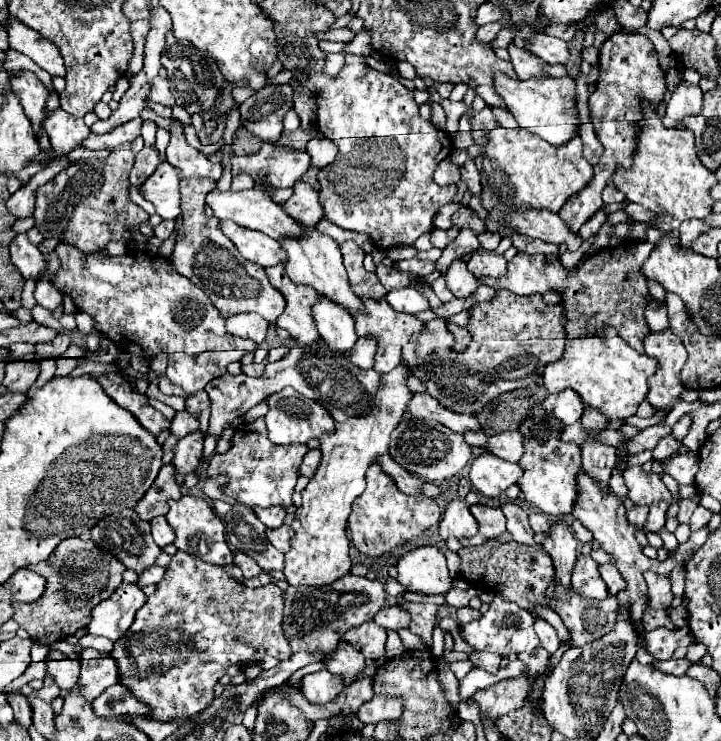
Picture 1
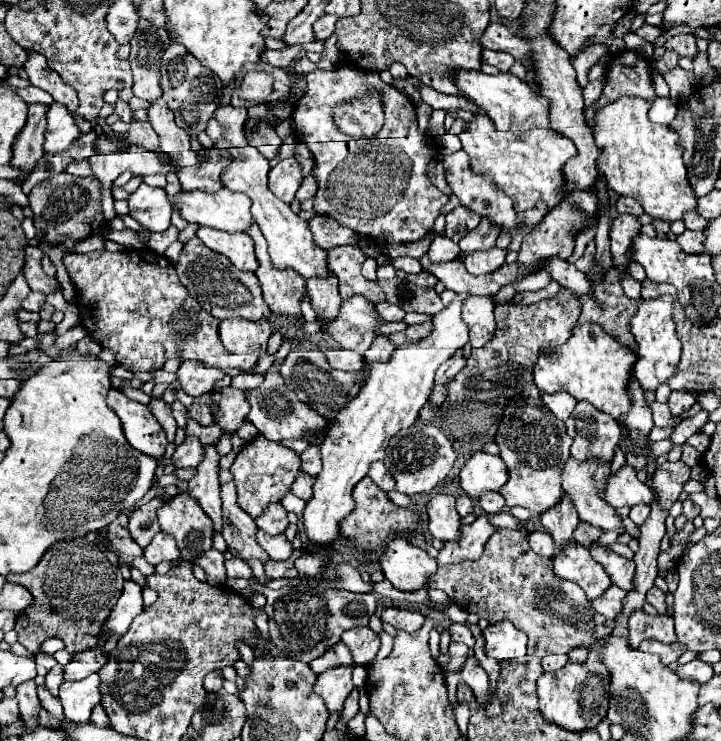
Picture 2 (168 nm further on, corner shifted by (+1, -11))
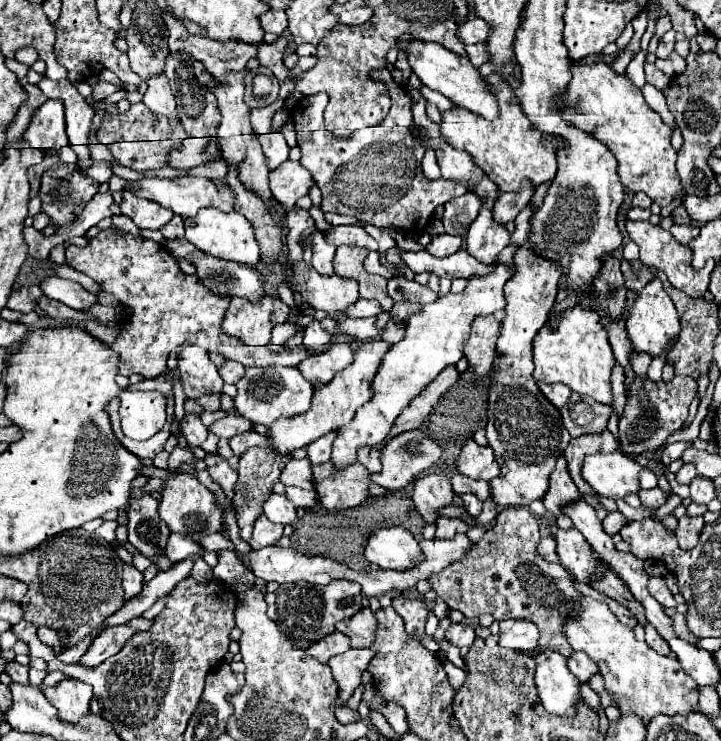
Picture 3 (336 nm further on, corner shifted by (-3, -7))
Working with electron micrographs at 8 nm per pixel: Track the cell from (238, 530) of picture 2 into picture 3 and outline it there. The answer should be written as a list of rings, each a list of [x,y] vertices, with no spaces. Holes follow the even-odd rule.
[[[207,455],[205,463],[207,463],[207,471],[209,471],[211,479],[223,489],[227,503],[235,511],[235,507],[233,507],[233,491],[235,491],[235,483],[237,483],[237,477],[239,477],[237,471],[231,469],[229,463],[219,455]]]

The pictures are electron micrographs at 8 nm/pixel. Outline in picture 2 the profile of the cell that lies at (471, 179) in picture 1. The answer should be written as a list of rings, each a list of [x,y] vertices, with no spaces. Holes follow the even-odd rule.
[[[463,151],[447,155],[443,159],[443,167],[445,167],[445,179],[447,179],[449,187],[453,189],[453,193],[457,195],[457,199],[461,201],[461,205],[469,207],[471,211],[475,211],[483,217],[495,219],[495,223],[503,223],[503,231],[517,231],[517,213],[513,209],[511,197],[503,195],[503,191],[495,185],[495,181],[489,175],[475,173],[469,165],[469,157]]]

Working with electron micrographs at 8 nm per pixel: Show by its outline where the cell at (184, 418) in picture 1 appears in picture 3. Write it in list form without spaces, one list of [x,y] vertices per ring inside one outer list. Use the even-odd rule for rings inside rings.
[[[229,413],[227,417],[211,423],[209,431],[215,433],[219,439],[231,439],[231,437],[243,433],[243,431],[251,431],[251,423],[247,419],[243,419],[241,415]]]

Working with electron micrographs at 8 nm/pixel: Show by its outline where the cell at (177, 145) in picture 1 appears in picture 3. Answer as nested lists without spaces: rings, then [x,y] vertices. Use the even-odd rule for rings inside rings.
[[[157,75],[157,77],[151,77],[147,81],[149,89],[147,93],[143,95],[143,103],[149,107],[149,111],[157,113],[157,115],[165,115],[167,121],[177,127],[179,125],[179,115],[177,115],[177,105],[175,105],[175,97],[173,97],[173,91],[167,83],[167,77],[165,75]]]

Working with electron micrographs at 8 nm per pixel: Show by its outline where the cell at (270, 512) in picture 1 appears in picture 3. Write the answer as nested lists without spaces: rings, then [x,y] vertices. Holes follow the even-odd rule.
[[[271,493],[271,497],[263,505],[263,513],[273,523],[287,525],[287,523],[295,521],[295,507],[293,507],[293,503],[285,495]]]

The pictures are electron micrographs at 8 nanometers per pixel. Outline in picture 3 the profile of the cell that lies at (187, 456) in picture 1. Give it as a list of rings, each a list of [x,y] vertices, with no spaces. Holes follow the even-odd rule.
[[[185,413],[185,419],[181,421],[181,433],[183,433],[183,437],[187,439],[187,445],[189,445],[191,449],[201,447],[201,443],[203,443],[203,441],[207,439],[207,435],[209,435],[207,427],[201,423],[199,415],[195,415],[195,413]]]

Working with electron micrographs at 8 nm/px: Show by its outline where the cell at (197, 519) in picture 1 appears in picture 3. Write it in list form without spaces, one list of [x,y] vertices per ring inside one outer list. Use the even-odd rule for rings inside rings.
[[[173,473],[161,491],[161,503],[159,503],[159,517],[167,523],[167,527],[173,533],[187,535],[201,543],[203,537],[221,531],[221,511],[215,505],[213,493],[197,481],[195,475],[185,475],[185,473]]]

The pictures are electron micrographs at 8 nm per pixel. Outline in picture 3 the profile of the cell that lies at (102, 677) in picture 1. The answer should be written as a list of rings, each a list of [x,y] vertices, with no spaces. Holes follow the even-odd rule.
[[[63,679],[57,687],[49,687],[43,693],[59,709],[59,717],[69,723],[77,723],[87,715],[93,699],[91,687],[77,679]]]

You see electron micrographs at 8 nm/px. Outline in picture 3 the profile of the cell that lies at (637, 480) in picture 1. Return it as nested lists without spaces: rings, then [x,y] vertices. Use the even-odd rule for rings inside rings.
[[[615,451],[609,455],[597,453],[585,457],[581,475],[601,497],[623,499],[631,493],[639,493],[641,469],[643,467],[629,455],[623,455],[623,451]]]

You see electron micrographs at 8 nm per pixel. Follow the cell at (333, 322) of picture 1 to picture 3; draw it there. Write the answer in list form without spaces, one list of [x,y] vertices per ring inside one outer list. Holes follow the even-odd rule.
[[[321,231],[313,233],[313,269],[319,275],[333,275],[333,255],[335,247],[323,239]]]

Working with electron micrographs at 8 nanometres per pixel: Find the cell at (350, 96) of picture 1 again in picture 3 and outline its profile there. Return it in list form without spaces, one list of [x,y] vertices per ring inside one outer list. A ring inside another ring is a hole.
[[[387,69],[371,73],[379,81],[387,83],[393,107],[379,127],[367,127],[351,133],[347,139],[335,137],[323,127],[323,111],[327,105],[327,93],[301,97],[291,111],[291,119],[297,131],[297,143],[301,147],[301,165],[309,169],[315,183],[321,189],[321,211],[353,215],[369,225],[387,229],[423,231],[433,217],[437,205],[467,193],[467,185],[437,179],[431,181],[423,175],[423,143],[415,137],[415,123],[411,113],[411,97],[405,87],[397,85]]]

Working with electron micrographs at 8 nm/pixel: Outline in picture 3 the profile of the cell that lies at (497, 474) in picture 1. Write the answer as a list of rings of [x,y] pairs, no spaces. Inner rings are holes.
[[[467,441],[463,445],[457,465],[459,465],[459,473],[463,473],[465,477],[483,479],[483,481],[495,479],[501,471],[491,447],[481,447],[475,441]]]

